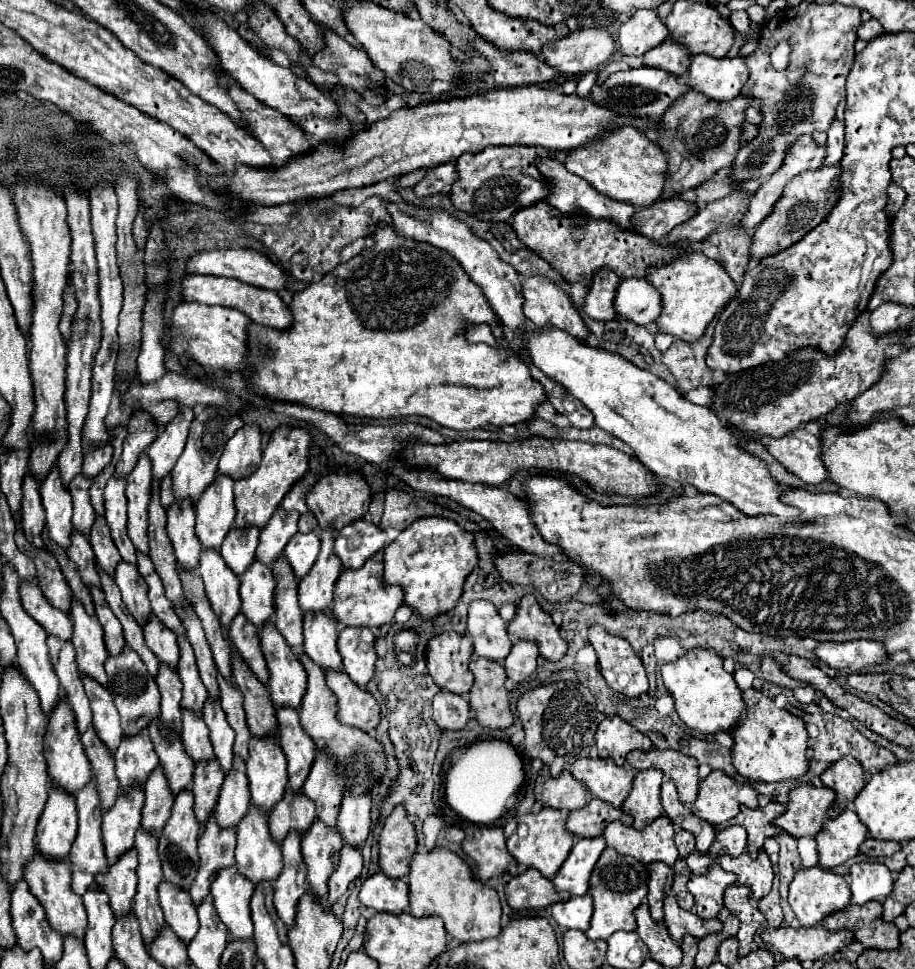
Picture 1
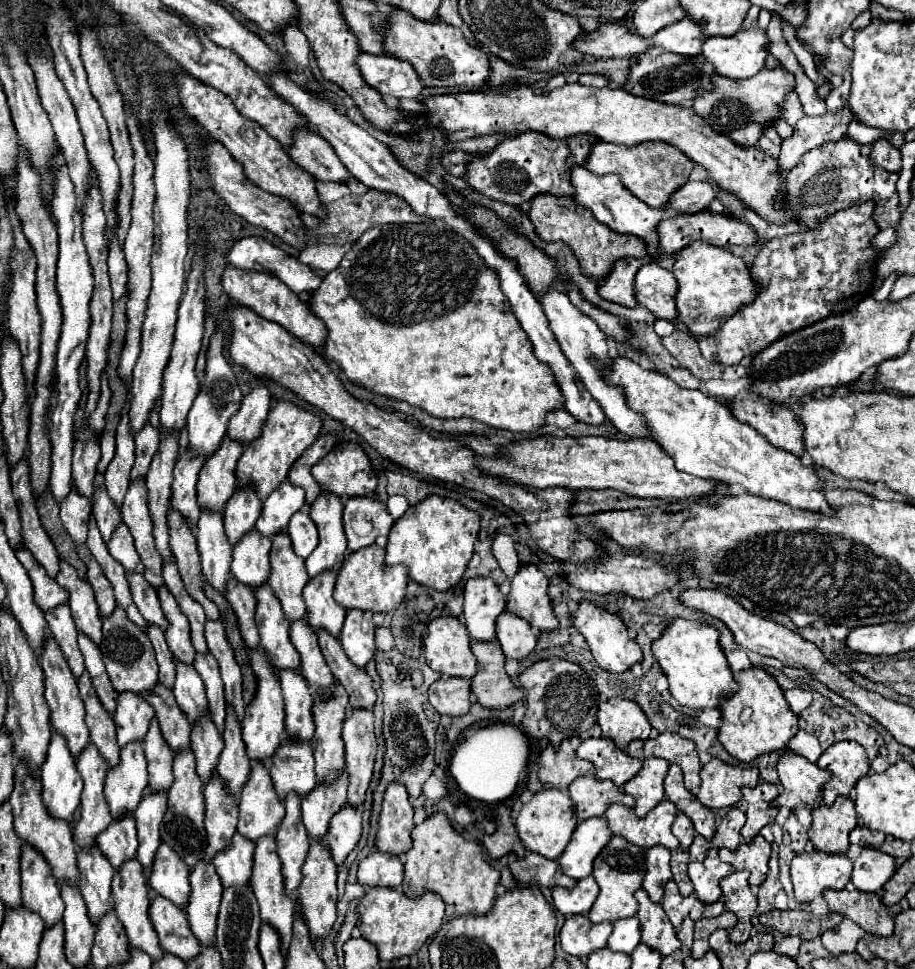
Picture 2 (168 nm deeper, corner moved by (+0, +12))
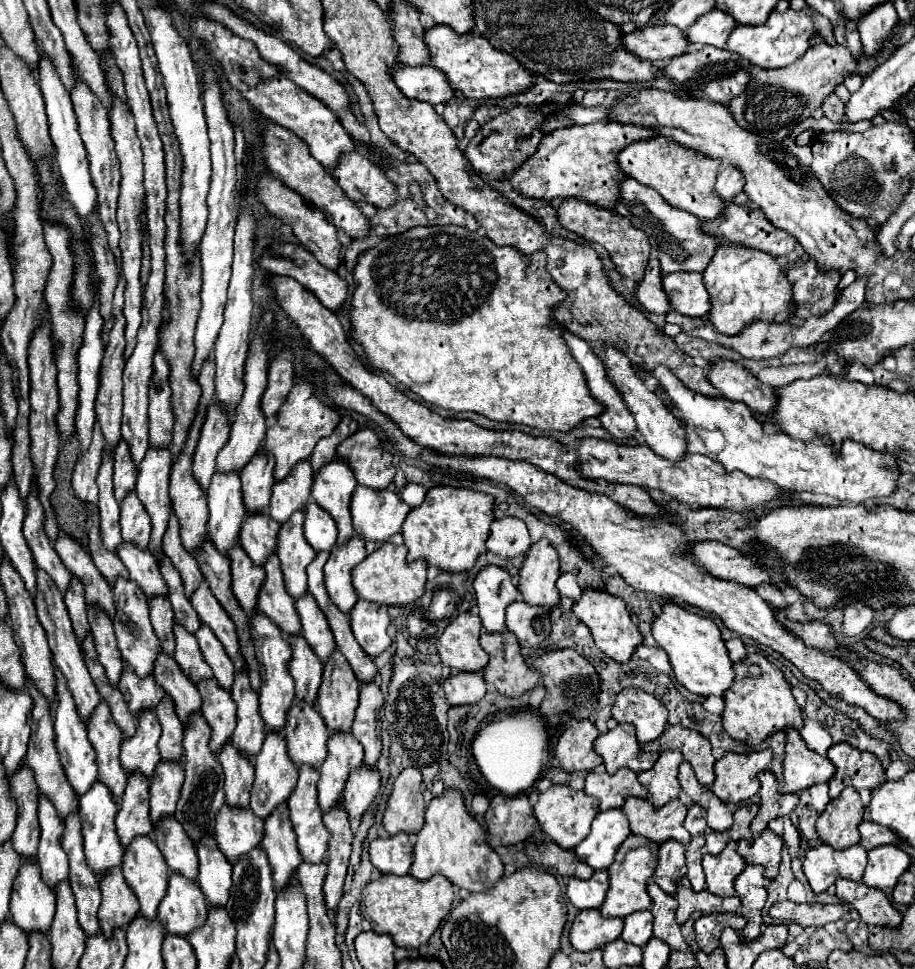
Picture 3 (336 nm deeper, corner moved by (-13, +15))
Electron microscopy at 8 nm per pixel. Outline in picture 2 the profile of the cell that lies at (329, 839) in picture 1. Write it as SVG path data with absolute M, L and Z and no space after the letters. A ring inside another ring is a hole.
M346 774L330 786L316 786L306 798L302 798L302 822L312 842L322 842L330 828L330 820L340 808L346 806Z

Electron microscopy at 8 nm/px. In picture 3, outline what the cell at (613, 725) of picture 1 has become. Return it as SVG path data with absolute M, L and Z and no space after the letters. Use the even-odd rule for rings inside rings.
M623 689L611 709L613 719L619 723L633 723L637 727L637 741L643 745L657 739L667 725L667 709L641 689Z

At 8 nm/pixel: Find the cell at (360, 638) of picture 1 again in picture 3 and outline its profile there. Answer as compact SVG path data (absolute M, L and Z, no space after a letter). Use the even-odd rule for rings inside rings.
M359 599L349 613L349 621L355 639L359 641L359 645L367 655L377 657L391 645L391 637L387 635L387 627L389 627L387 605L377 605Z

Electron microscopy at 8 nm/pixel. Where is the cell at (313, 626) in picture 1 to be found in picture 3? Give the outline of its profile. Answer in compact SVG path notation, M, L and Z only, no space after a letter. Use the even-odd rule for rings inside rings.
M353 535L347 543L335 545L325 563L325 585L333 603L349 613L357 603L357 593L351 585L351 569L367 557L365 541L359 535Z

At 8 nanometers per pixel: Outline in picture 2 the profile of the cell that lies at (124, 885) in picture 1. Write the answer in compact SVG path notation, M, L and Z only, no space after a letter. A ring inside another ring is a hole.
M132 816L124 818L122 822L112 822L110 828L106 828L104 834L96 840L100 852L110 860L110 864L118 870L126 860L136 858L136 822Z

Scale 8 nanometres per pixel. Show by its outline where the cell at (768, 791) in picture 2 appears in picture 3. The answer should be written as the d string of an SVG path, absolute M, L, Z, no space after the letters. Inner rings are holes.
M763 771L757 777L761 781L761 789L759 789L761 809L759 809L757 817L751 821L753 833L761 833L763 829L767 829L767 823L771 819L789 815L797 805L797 795L781 793L779 785L777 785L777 779L775 779L775 775L771 771Z

